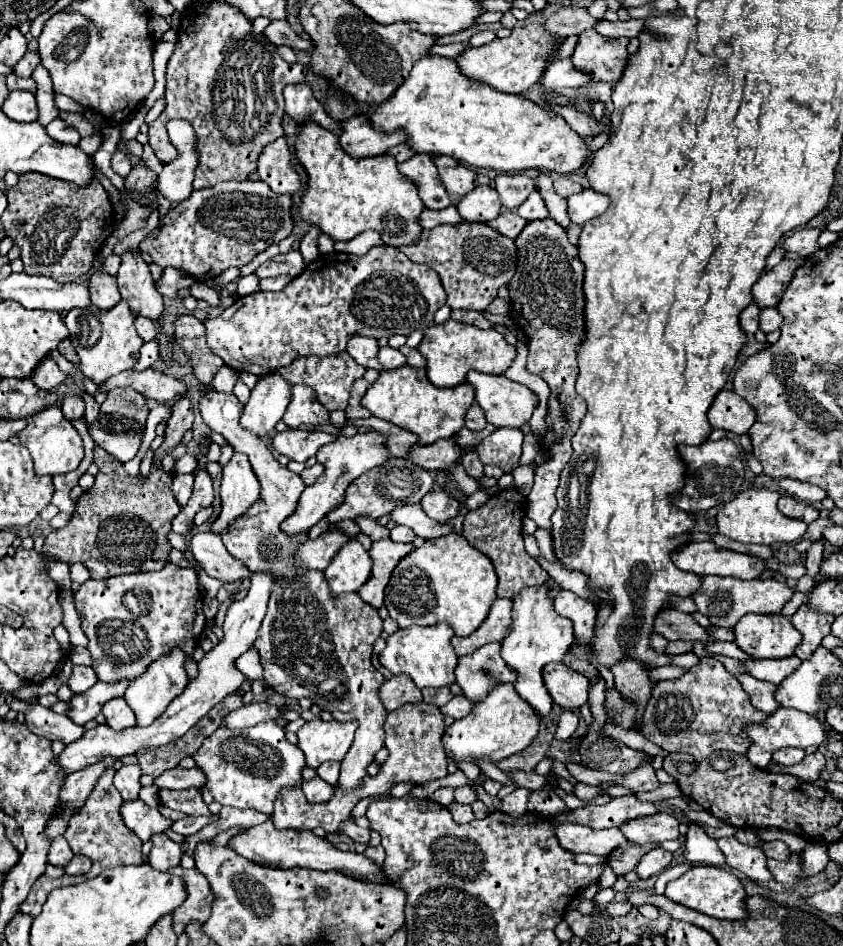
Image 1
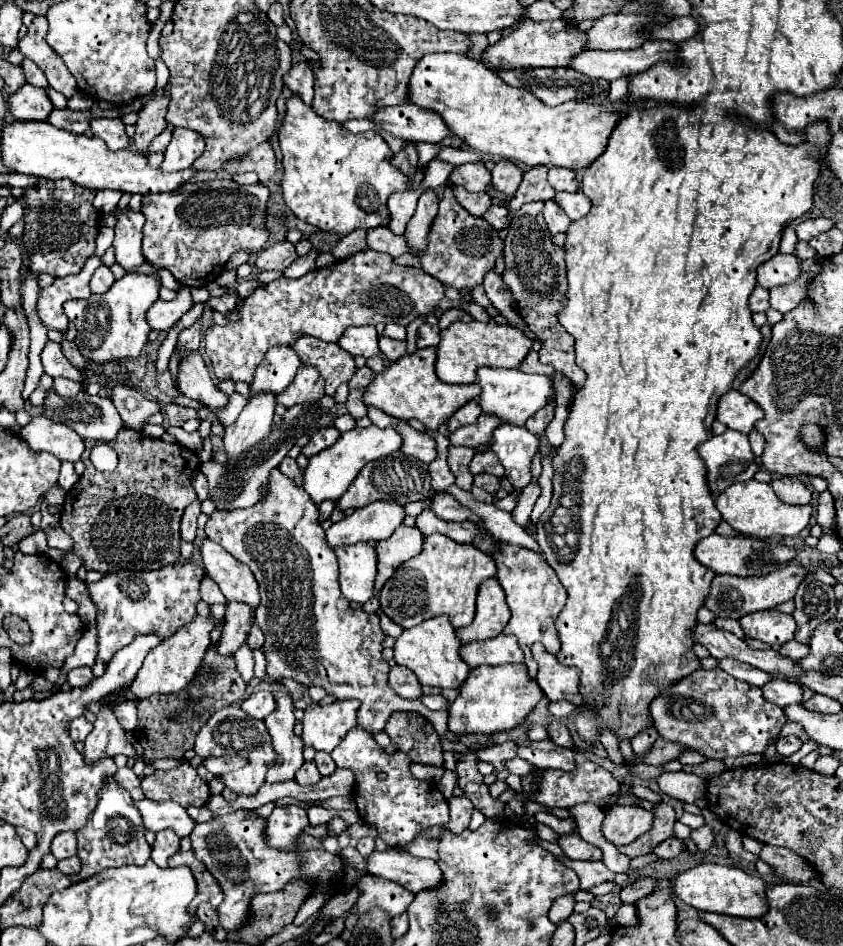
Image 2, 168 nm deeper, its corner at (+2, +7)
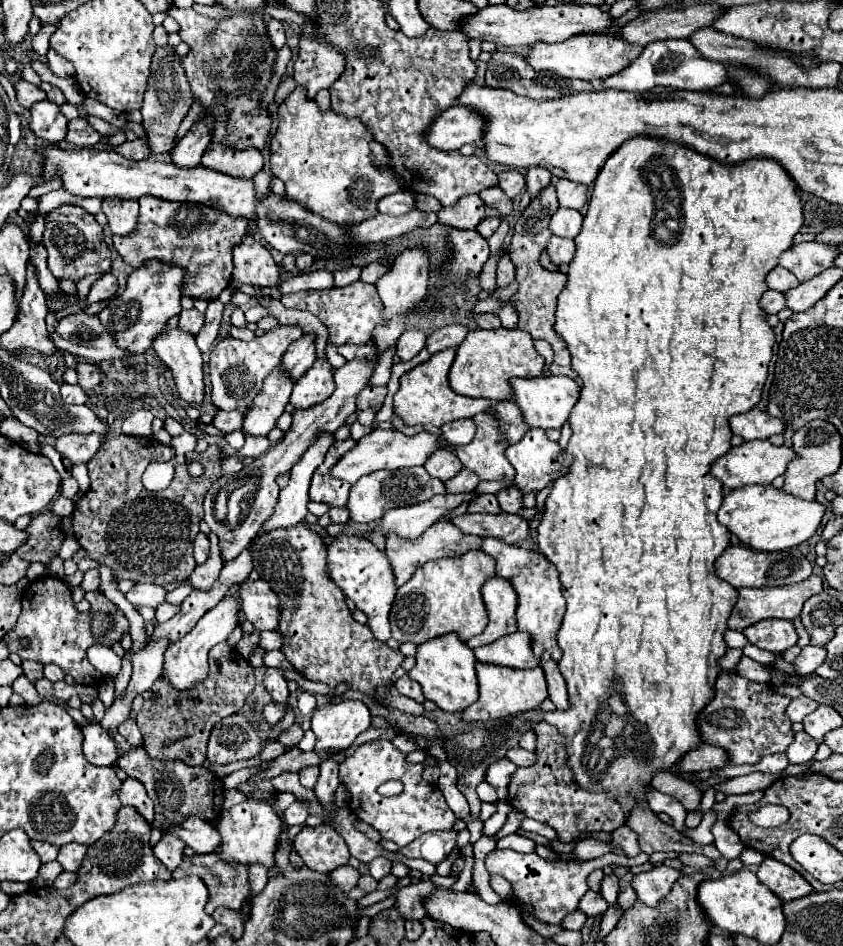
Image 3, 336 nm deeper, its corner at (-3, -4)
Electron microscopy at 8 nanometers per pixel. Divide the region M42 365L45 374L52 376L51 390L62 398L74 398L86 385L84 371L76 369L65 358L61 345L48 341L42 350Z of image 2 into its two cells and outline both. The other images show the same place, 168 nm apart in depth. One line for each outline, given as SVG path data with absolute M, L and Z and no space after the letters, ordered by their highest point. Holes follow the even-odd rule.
M52 341L46 342L41 359L45 374L52 376L52 378L66 377L69 380L78 382L80 387L85 387L84 371L76 369L70 364L70 361L65 358L60 344Z
M56 377L53 378L51 390L54 390L54 393L62 398L74 398L79 392L83 391L84 388L80 387L78 382L69 380L69 378Z

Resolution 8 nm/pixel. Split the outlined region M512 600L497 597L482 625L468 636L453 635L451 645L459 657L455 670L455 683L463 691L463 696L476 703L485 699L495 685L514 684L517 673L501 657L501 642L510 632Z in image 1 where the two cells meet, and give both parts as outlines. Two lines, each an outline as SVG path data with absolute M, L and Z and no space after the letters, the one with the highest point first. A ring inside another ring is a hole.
M497 597L482 625L468 636L453 635L451 645L457 657L469 655L483 645L502 642L510 632L512 600Z
M501 642L483 645L481 649L460 657L455 670L455 683L461 687L463 696L473 703L485 699L495 685L514 684L515 678L515 669L511 669L501 657Z

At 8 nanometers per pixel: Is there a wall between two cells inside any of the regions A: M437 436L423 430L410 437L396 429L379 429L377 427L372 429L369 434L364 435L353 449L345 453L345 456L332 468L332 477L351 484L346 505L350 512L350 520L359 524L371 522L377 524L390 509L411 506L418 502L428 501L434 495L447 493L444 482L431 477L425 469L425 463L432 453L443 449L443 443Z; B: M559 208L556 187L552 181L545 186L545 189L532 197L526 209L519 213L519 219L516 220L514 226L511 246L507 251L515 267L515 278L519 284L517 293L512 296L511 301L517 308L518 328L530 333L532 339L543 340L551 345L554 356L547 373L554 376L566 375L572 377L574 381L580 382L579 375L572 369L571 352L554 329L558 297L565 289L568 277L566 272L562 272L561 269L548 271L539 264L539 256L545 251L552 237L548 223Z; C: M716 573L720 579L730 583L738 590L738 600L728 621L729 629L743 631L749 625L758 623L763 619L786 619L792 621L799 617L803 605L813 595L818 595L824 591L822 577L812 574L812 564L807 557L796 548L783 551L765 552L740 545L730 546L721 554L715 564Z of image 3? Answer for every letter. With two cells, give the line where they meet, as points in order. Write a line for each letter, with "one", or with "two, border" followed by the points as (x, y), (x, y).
A: two, border (424, 466), (416, 465), (394, 470), (376, 470), (361, 476), (351, 485)
B: one
C: two, border (812, 574), (807, 579), (792, 584), (757, 584), (738, 590)

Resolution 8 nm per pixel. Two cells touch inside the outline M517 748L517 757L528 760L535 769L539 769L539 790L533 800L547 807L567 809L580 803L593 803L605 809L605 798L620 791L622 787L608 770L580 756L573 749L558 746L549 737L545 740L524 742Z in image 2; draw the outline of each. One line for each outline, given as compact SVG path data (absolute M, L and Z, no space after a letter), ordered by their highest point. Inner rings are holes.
M549 737L545 740L524 742L517 748L517 757L528 760L540 772L546 769L573 772L576 768L575 751L558 746Z
M575 753L575 761L576 768L573 772L555 769L541 770L539 790L535 793L533 800L547 807L567 809L580 803L593 803L601 806L601 809L605 809L605 798L620 791L622 784L608 770L601 768L598 764L580 756L580 754Z

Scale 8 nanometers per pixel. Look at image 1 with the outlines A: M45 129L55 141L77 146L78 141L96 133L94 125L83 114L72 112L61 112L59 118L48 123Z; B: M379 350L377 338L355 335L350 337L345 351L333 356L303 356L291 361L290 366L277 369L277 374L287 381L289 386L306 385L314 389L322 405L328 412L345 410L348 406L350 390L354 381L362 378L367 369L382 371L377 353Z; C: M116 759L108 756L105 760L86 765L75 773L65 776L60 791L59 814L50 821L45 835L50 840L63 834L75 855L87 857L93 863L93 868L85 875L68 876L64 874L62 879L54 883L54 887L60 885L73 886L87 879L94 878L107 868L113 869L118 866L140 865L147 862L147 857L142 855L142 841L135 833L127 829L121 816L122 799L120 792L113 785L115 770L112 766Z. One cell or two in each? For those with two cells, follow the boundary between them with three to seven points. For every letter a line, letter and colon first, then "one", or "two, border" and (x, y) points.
A: two, border (59, 118), (67, 124), (71, 124), (79, 132), (82, 140)
B: two, border (346, 349), (355, 360), (366, 369)
C: two, border (111, 768), (108, 767), (97, 779), (80, 808), (67, 821), (63, 834)

